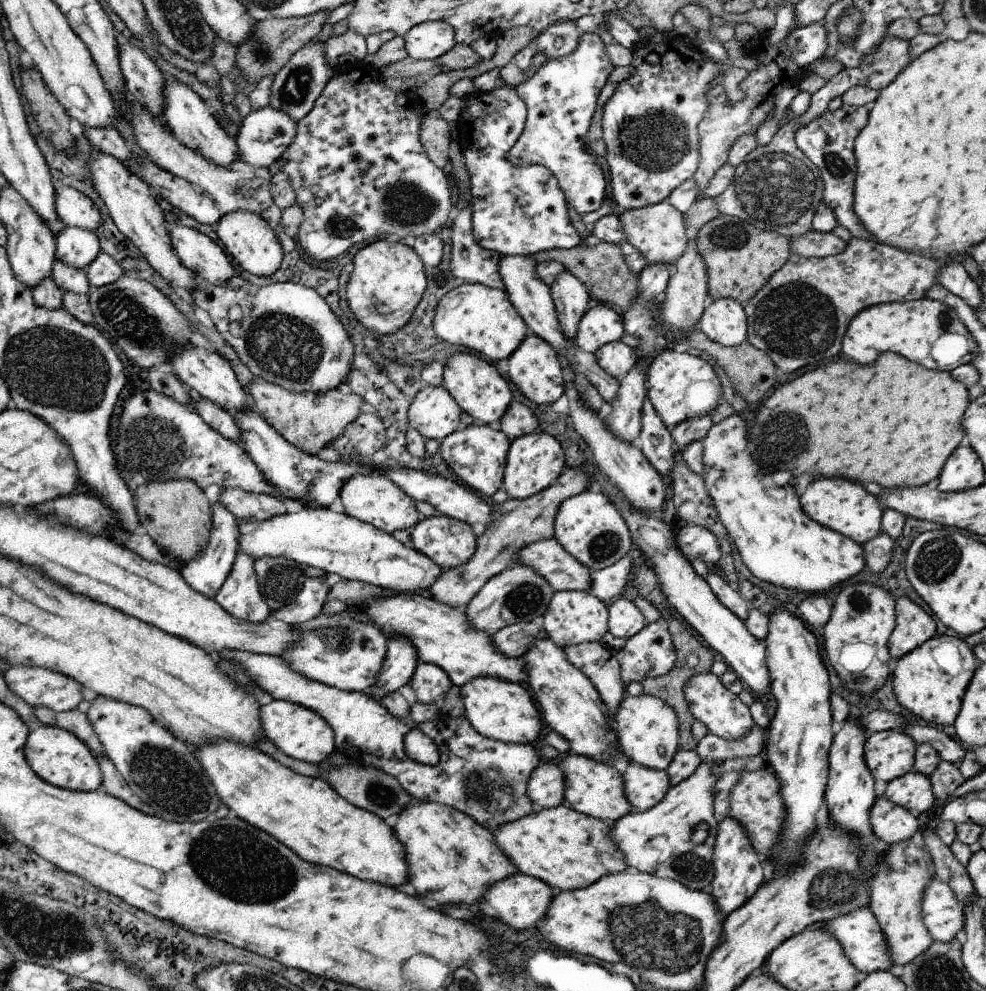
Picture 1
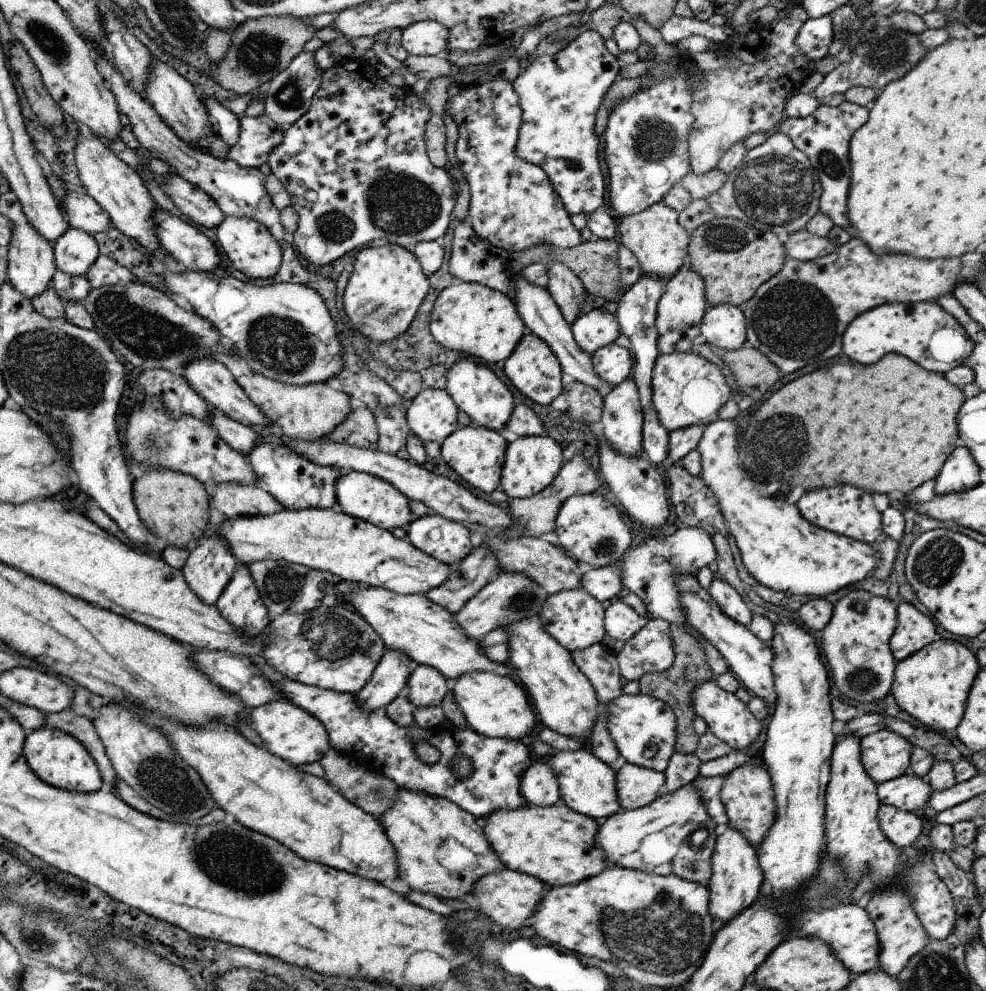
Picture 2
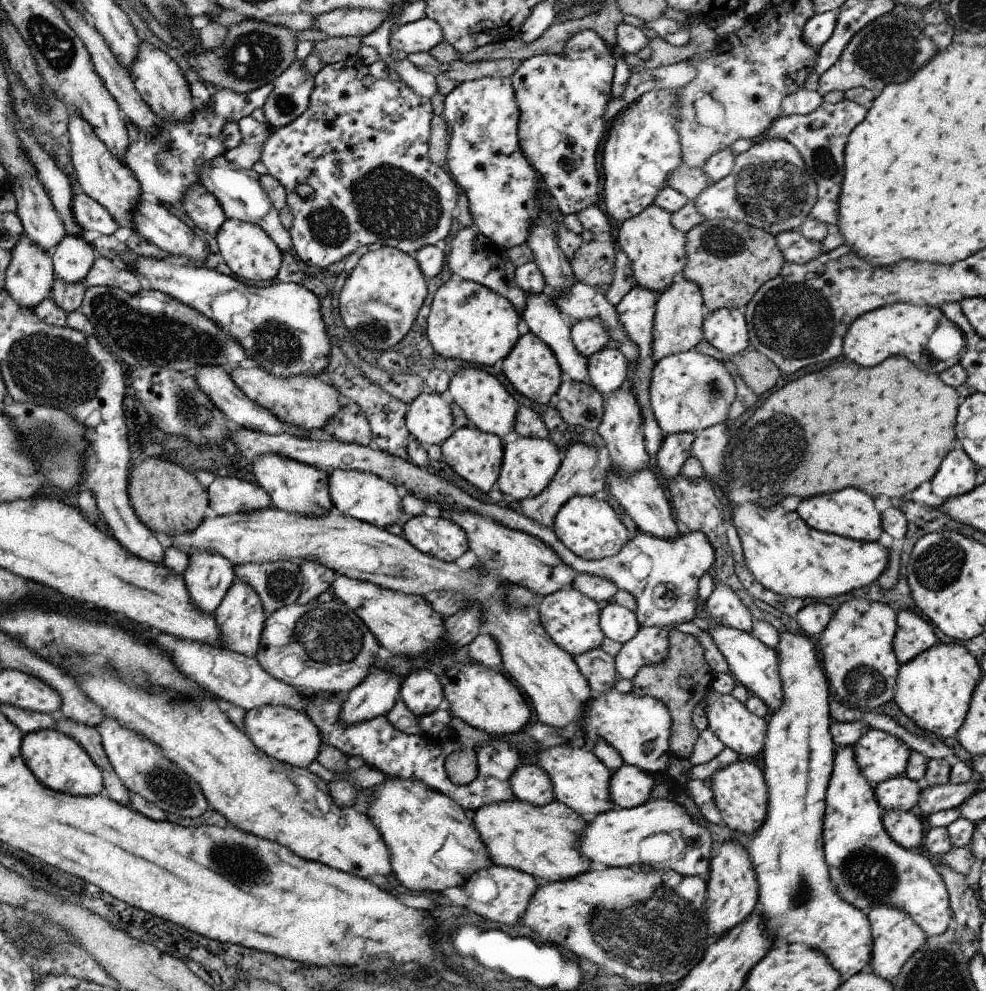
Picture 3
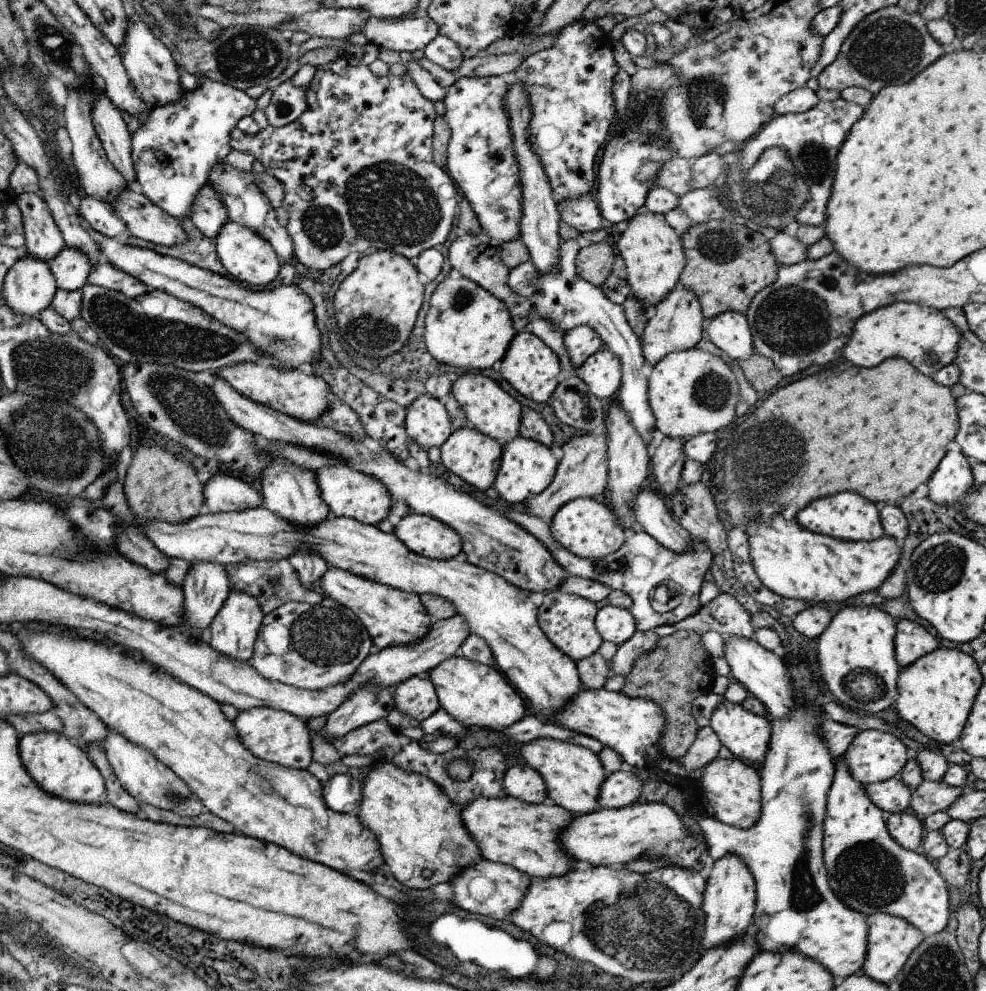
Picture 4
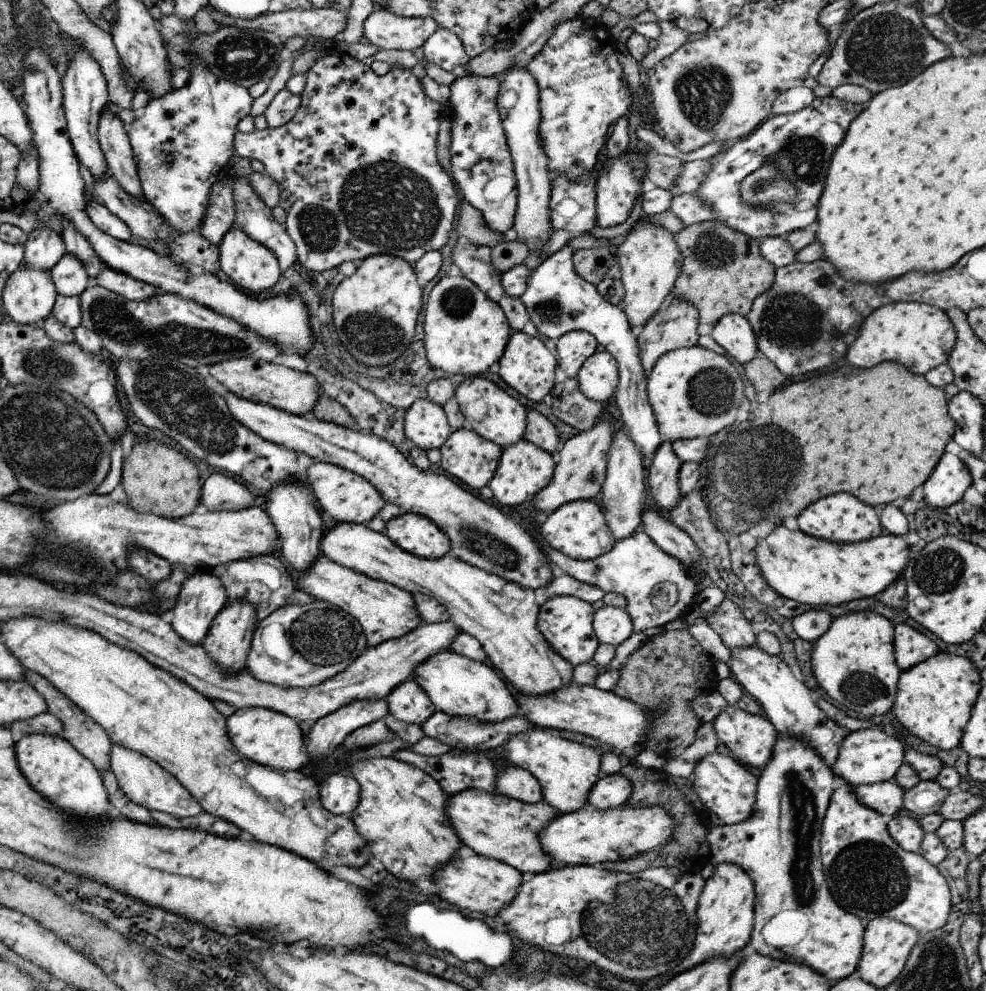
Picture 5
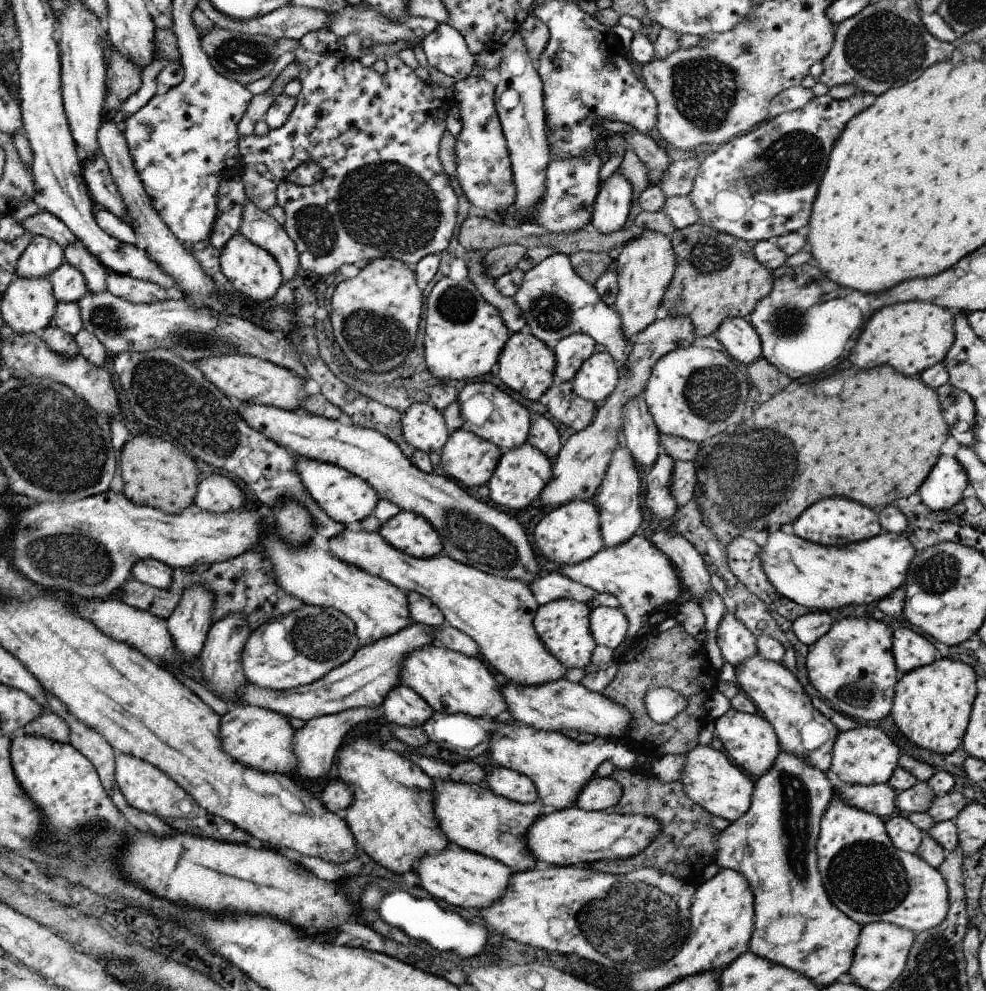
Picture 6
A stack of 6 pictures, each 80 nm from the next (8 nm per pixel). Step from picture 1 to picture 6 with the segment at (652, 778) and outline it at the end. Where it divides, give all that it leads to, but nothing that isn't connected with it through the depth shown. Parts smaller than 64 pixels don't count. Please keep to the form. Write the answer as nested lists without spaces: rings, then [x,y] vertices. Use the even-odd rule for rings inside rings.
[[[594,776],[578,795],[576,807],[587,811],[606,811],[623,796],[622,785],[614,777]]]

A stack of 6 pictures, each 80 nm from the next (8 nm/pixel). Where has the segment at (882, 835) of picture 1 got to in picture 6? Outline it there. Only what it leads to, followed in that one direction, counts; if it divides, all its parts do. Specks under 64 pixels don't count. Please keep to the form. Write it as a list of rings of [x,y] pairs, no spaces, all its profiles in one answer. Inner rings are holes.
[[[902,816],[886,819],[885,827],[893,845],[907,853],[916,853],[925,835],[911,820]]]

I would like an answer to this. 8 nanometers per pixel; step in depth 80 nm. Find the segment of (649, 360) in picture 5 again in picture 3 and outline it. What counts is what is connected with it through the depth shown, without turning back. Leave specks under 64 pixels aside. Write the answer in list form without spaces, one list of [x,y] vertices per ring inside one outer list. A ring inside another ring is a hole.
[[[683,276],[677,277],[657,298],[652,326],[652,360],[657,363],[666,356],[695,349],[703,340],[702,326],[706,315],[707,311],[698,286]]]

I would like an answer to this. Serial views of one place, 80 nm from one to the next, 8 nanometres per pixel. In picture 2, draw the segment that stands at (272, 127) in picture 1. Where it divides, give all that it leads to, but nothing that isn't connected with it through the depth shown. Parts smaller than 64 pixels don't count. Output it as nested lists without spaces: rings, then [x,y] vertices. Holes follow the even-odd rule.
[[[262,114],[258,117],[244,116],[239,120],[239,140],[226,154],[226,159],[243,168],[258,168],[268,162],[268,154],[274,146],[282,144],[284,128]]]

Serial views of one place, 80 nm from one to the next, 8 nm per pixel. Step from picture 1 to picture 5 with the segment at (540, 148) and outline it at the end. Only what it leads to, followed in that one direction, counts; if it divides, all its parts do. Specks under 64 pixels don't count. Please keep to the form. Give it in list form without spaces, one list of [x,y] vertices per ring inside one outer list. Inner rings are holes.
[[[580,14],[576,18],[558,22],[544,48],[525,67],[538,82],[540,90],[540,140],[543,140],[552,177],[554,174],[562,174],[574,182],[584,174],[593,172],[601,149],[606,146],[608,128],[621,117],[628,119],[633,111],[633,93],[616,56],[619,49],[616,42],[617,39],[611,35],[608,27],[594,18],[585,18]]]

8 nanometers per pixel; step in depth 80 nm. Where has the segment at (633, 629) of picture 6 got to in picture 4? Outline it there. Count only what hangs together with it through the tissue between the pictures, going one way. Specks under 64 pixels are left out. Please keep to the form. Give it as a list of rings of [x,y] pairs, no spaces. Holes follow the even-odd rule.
[[[512,510],[512,512],[506,512],[506,518],[512,520],[512,522],[518,522],[520,528],[524,528],[529,534],[540,540],[567,575],[594,580],[594,582],[600,582],[600,584],[608,586],[612,591],[620,590],[630,596],[632,607],[629,612],[634,618],[637,631],[654,631],[655,628],[660,626],[674,625],[676,622],[696,614],[698,608],[700,608],[699,593],[702,583],[707,579],[712,563],[712,552],[701,540],[694,540],[692,547],[689,547],[686,552],[678,554],[658,544],[645,531],[636,529],[636,534],[631,538],[626,538],[624,544],[613,554],[608,554],[604,559],[588,560],[579,558],[572,552],[568,552],[566,548],[562,548],[554,540],[554,536],[550,532],[550,525],[543,522],[540,517]],[[669,580],[674,584],[678,584],[678,588],[682,588],[682,591],[676,590],[679,594],[682,592],[680,594],[680,604],[674,610],[660,614],[652,608],[652,594],[655,589],[662,584],[666,584]]]

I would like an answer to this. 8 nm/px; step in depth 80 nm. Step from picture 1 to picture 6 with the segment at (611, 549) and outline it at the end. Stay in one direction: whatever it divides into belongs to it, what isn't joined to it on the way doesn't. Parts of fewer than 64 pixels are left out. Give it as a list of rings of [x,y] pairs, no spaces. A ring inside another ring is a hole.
[[[582,499],[567,502],[552,509],[545,515],[535,528],[535,542],[543,555],[553,564],[578,564],[592,558],[605,548],[599,521],[599,510],[590,502]]]

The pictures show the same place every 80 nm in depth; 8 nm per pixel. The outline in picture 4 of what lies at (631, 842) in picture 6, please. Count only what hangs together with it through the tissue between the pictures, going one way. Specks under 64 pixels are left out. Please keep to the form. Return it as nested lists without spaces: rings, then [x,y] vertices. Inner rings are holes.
[[[635,803],[620,809],[601,809],[588,812],[574,818],[566,830],[562,830],[558,838],[562,850],[572,860],[586,861],[592,867],[622,867],[632,860],[638,860],[644,856],[653,858],[669,857],[674,865],[694,872],[702,872],[706,866],[710,866],[710,856],[703,838],[696,840],[688,836],[682,820],[678,814],[664,803]],[[654,846],[660,852],[654,852]],[[650,848],[650,850],[646,850]]]

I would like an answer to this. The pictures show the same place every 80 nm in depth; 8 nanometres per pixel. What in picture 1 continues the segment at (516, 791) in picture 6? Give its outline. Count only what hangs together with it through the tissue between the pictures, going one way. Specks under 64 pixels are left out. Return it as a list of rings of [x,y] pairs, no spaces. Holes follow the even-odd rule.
[[[539,764],[532,770],[526,786],[526,794],[537,809],[548,809],[565,804],[564,774],[556,764]]]

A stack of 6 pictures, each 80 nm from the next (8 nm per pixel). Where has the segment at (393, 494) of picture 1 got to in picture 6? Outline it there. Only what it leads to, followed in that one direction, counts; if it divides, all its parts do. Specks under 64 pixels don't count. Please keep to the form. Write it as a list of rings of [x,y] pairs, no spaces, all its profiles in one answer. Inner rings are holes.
[[[306,459],[302,460],[302,462],[297,461],[297,471],[310,496],[313,496],[313,499],[332,520],[342,523],[344,526],[345,524],[352,524],[352,522],[360,522],[360,520],[372,515],[380,500],[370,483],[367,483],[365,479],[361,479],[353,472],[344,470],[342,467]]]

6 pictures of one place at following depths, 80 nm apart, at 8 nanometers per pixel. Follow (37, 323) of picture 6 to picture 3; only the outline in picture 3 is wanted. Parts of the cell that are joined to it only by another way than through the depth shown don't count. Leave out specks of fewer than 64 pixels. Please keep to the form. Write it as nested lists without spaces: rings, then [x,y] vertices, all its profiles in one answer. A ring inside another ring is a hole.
[[[24,235],[12,248],[12,260],[5,273],[4,292],[8,291],[18,304],[26,310],[35,310],[46,298],[51,298],[56,284],[56,272],[53,268],[52,254],[42,250],[32,239]]]

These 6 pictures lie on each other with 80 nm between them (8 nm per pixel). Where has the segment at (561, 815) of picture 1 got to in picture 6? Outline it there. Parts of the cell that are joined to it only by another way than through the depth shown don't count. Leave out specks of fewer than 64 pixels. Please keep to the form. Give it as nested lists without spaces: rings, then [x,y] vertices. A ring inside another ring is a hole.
[[[434,782],[435,813],[450,844],[495,858],[512,868],[514,873],[535,868],[537,858],[529,851],[525,833],[547,811],[540,799],[522,804],[478,785]]]

